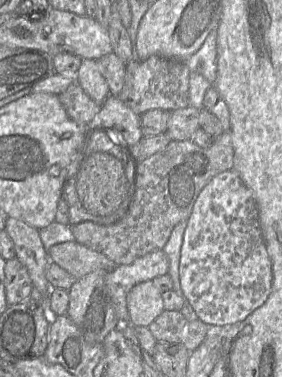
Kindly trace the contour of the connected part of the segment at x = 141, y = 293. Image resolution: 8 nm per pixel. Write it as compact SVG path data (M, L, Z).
M153 280L141 282L129 291L127 309L132 326L146 327L164 311L162 293Z

